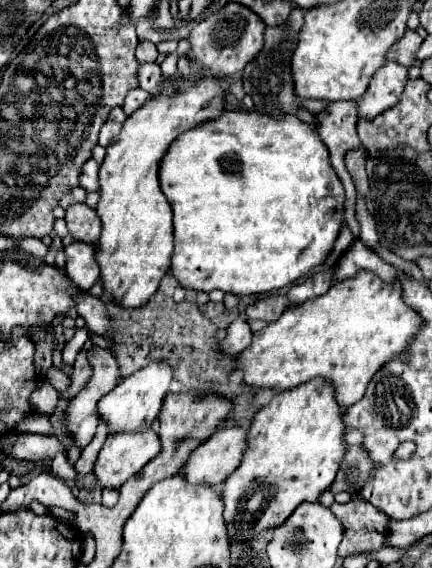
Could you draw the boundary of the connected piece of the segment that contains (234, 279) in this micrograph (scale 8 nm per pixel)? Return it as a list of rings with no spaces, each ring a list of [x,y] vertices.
[[[226,109],[218,119],[206,121],[198,125],[196,129],[186,131],[170,145],[168,157],[164,157],[160,163],[160,187],[164,195],[168,197],[174,211],[174,255],[172,255],[170,273],[186,289],[196,289],[196,291],[206,291],[206,293],[210,293],[212,289],[222,289],[224,293],[252,295],[252,293],[268,293],[274,289],[290,287],[294,285],[296,279],[300,279],[308,271],[322,267],[326,263],[344,227],[346,195],[344,195],[342,181],[338,179],[330,163],[330,151],[326,143],[320,139],[318,129],[310,123],[300,121],[296,115],[274,115],[274,113]]]

